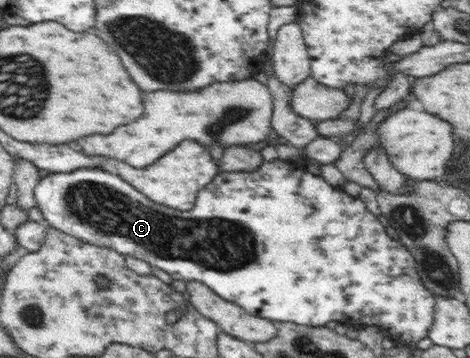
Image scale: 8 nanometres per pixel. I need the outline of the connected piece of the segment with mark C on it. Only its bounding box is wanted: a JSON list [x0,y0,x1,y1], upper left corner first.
[35,159,435,342]

